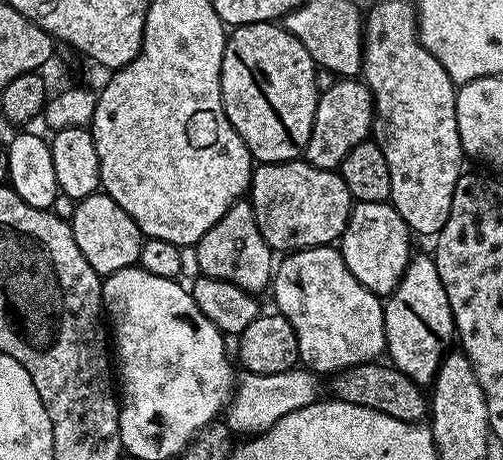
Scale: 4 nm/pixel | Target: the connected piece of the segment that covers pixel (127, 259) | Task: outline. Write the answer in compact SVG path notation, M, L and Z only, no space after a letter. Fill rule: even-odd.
M103 192L81 198L73 206L76 207L72 210L70 225L74 241L78 243L82 256L86 256L86 264L90 264L96 274L107 276L139 263L145 237L126 208L122 208L110 195Z

